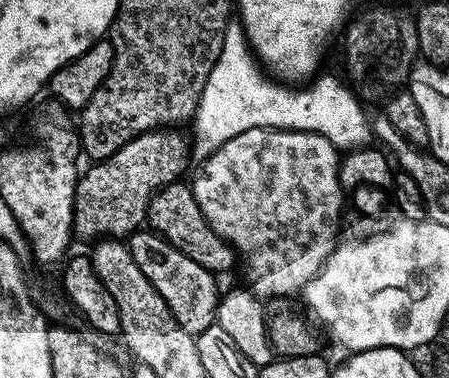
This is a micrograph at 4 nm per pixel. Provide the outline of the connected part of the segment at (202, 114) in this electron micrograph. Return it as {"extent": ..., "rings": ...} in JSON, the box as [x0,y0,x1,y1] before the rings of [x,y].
{"extent":[191,25,373,160],"rings":[[[230,25],[223,36],[219,60],[215,60],[215,68],[211,68],[207,84],[203,84],[203,96],[191,119],[192,157],[197,160],[210,158],[220,146],[227,144],[227,140],[251,128],[322,134],[341,152],[368,147],[373,140],[372,123],[361,106],[362,99],[353,90],[349,91],[335,75],[323,74],[300,88],[274,80],[250,48],[245,31],[240,25]]]}

